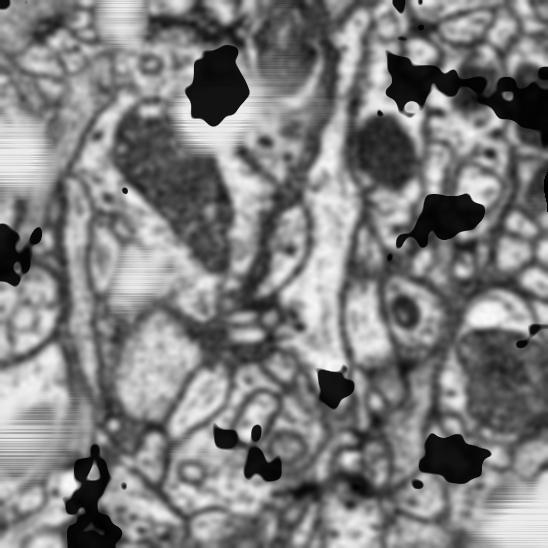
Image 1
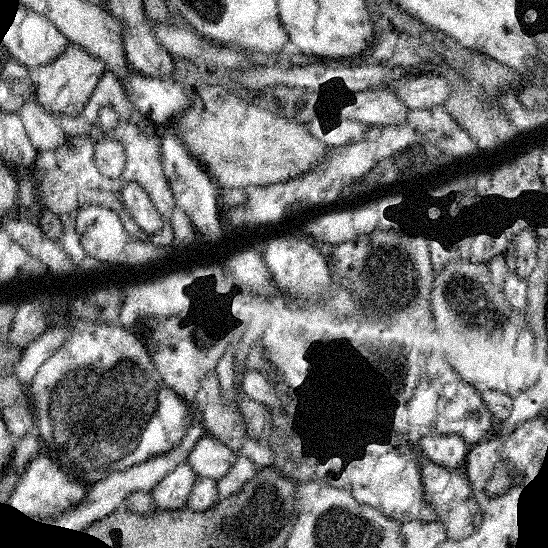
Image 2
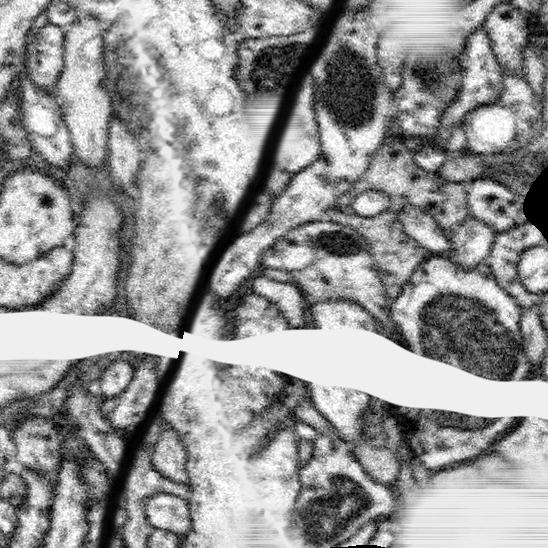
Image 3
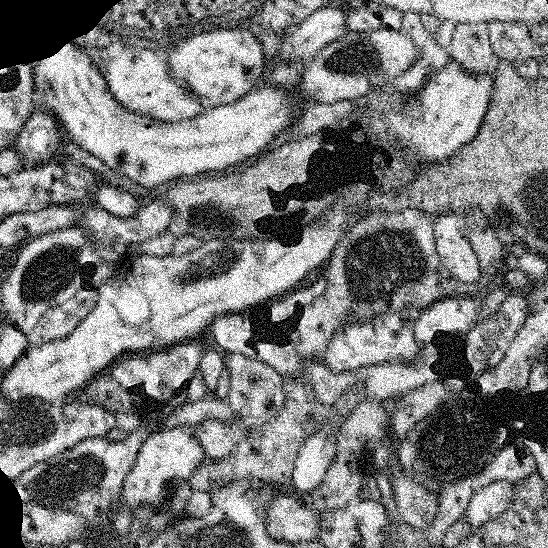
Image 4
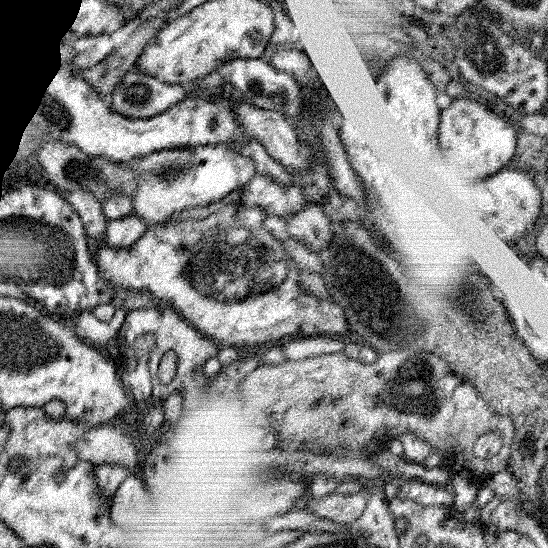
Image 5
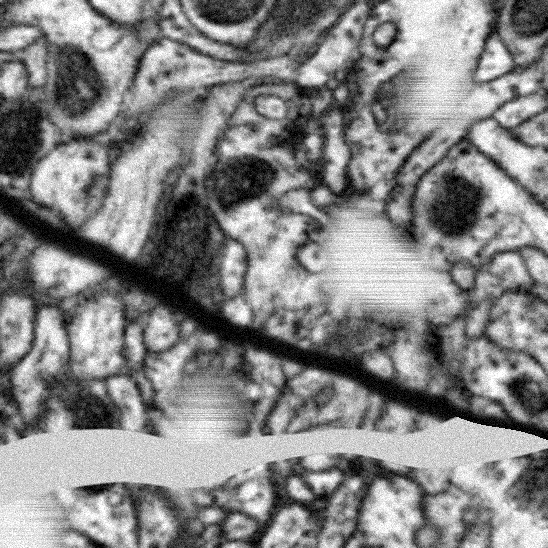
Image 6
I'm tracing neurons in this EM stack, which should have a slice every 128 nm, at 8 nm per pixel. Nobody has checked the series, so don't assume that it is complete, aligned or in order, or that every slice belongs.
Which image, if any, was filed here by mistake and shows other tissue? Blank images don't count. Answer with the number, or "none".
none

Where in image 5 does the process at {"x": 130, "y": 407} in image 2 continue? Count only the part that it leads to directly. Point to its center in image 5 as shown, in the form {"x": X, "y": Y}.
{"x": 74, "y": 517}

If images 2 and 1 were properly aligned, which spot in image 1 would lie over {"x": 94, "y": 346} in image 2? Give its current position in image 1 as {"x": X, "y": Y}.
{"x": 453, "y": 408}

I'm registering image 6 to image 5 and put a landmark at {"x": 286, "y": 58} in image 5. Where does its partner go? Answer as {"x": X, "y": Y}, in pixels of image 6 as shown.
{"x": 0, "y": 383}

